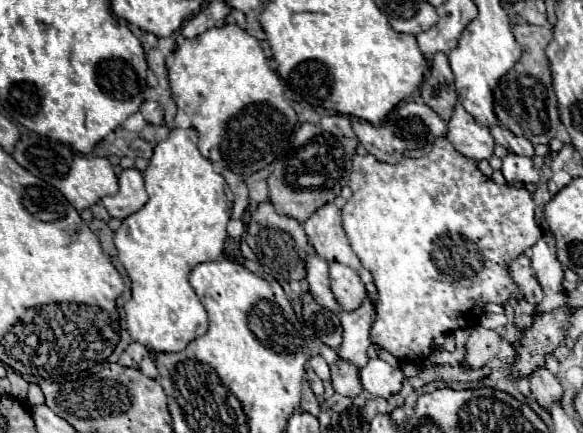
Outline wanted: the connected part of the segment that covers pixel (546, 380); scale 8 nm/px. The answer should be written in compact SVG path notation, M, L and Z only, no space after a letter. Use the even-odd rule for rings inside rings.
M538 369L530 375L530 389L540 407L546 411L550 411L552 405L560 403L562 399L562 385L548 369Z

